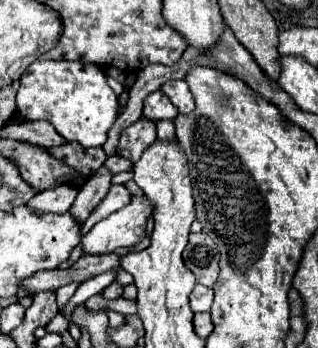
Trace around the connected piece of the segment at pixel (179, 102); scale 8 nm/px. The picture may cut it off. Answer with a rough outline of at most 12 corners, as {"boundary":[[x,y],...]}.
{"boundary":[[166,81],[160,91],[180,113],[194,109],[186,81]]}

